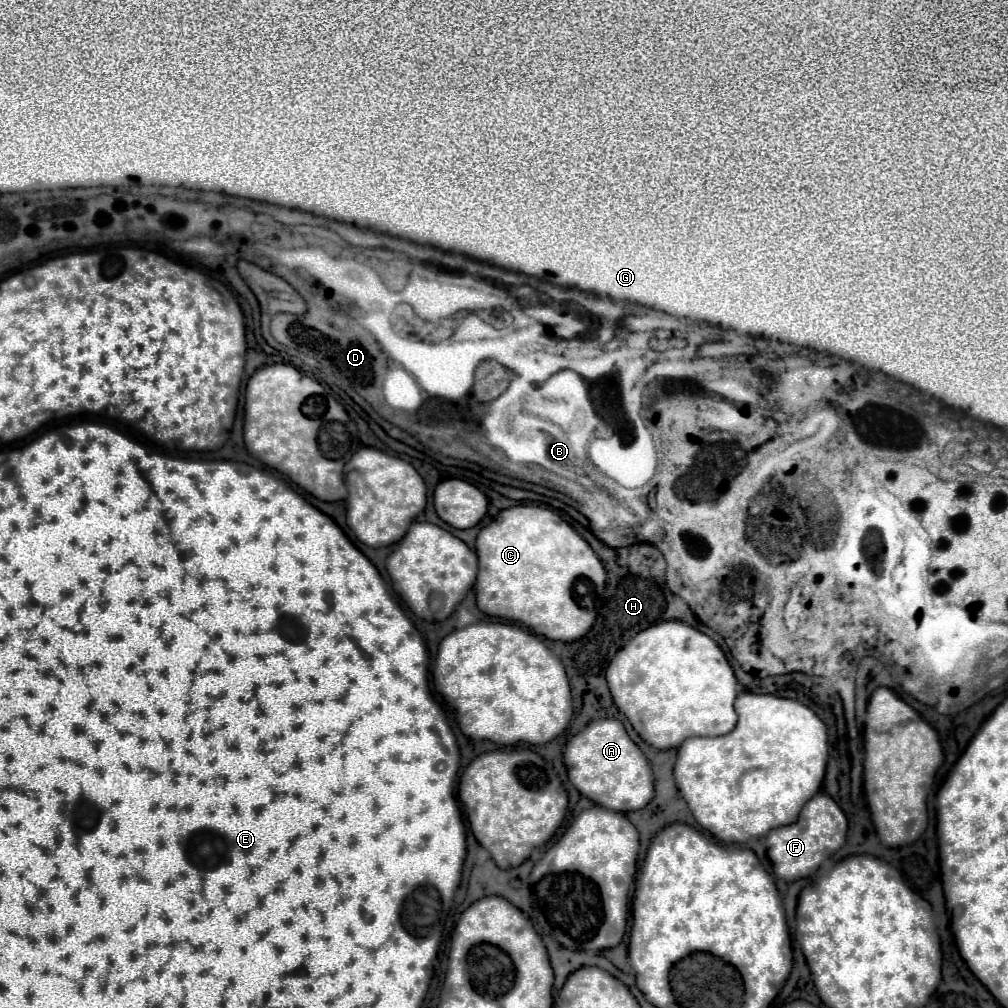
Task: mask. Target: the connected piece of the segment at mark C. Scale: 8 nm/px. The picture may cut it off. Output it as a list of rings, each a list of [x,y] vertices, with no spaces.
[[[516,505],[504,509],[488,523],[476,539],[478,553],[478,579],[476,579],[476,603],[478,609],[492,617],[504,617],[520,621],[532,627],[536,633],[572,643],[588,633],[596,619],[596,597],[606,587],[606,571],[592,547],[554,511],[530,505]]]

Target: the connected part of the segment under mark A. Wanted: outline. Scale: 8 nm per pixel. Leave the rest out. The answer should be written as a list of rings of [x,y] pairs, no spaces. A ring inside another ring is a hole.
[[[598,719],[576,733],[564,749],[570,783],[594,803],[620,813],[644,809],[654,797],[654,777],[640,747],[628,737],[618,719]],[[652,787],[652,793],[650,793]]]

